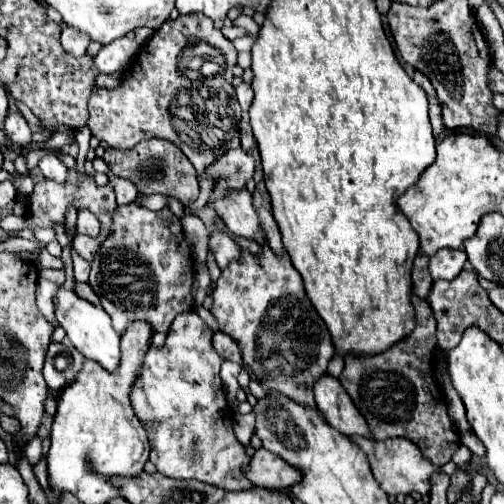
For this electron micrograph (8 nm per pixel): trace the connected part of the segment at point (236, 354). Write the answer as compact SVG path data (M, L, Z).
M216 332L214 338L212 338L212 344L214 344L214 350L224 358L224 360L232 360L232 362L242 362L242 356L240 356L240 348L238 344L224 332Z

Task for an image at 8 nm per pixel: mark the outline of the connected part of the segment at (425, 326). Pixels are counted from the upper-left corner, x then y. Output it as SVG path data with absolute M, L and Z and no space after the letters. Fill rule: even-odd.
M412 294L412 306L416 314L414 330L380 354L374 356L346 354L344 358L346 366L340 374L340 384L344 386L356 408L366 418L370 436L374 440L404 436L412 440L430 462L442 466L450 462L452 454L460 444L460 438L454 422L448 418L446 396L438 380L434 378L434 368L430 362L430 356L434 360L434 348L436 348L436 340L434 340L436 322L432 310L428 302L418 298L416 294Z

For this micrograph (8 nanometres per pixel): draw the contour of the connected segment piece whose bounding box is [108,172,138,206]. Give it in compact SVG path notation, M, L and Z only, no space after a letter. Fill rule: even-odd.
M112 172L108 174L110 178L110 184L114 186L116 190L116 200L118 200L118 206L124 206L124 204L130 204L136 200L138 196L138 190L136 186L130 182L130 180L122 180L122 178L116 178Z

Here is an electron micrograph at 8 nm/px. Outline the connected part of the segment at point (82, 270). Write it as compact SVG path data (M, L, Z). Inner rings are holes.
M72 252L72 258L74 258L74 278L78 284L84 284L88 282L88 272L90 272L90 264L80 258L76 252Z

